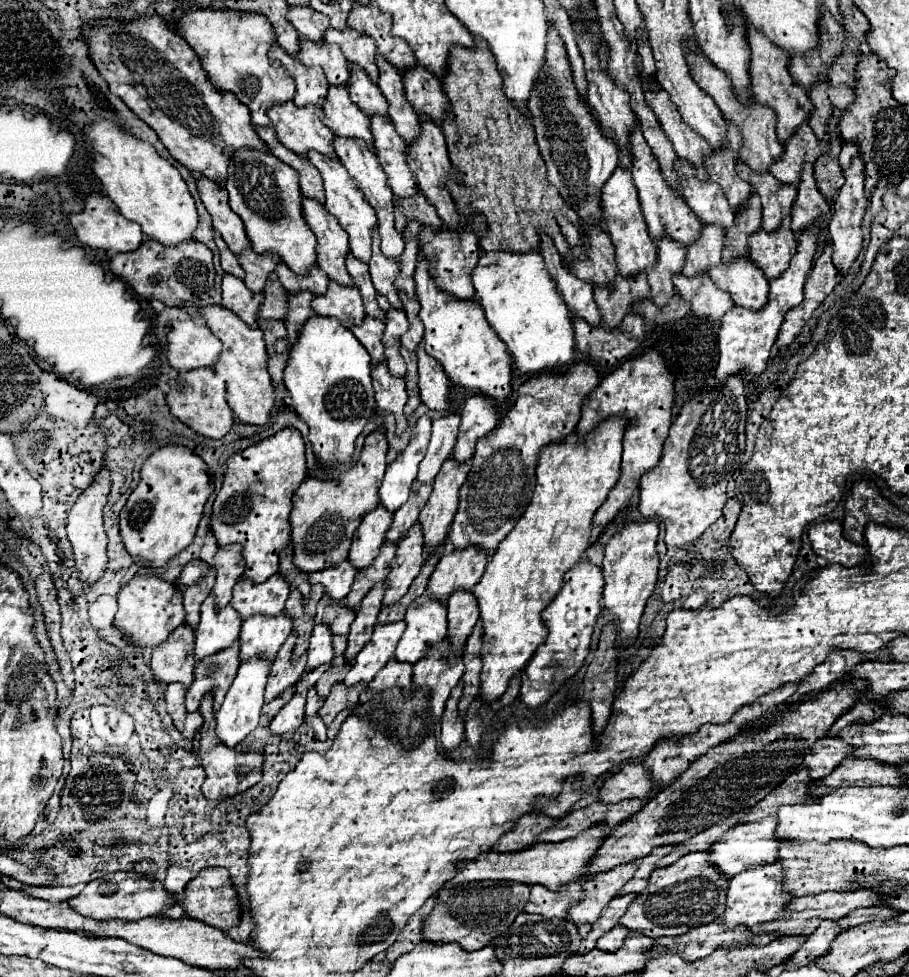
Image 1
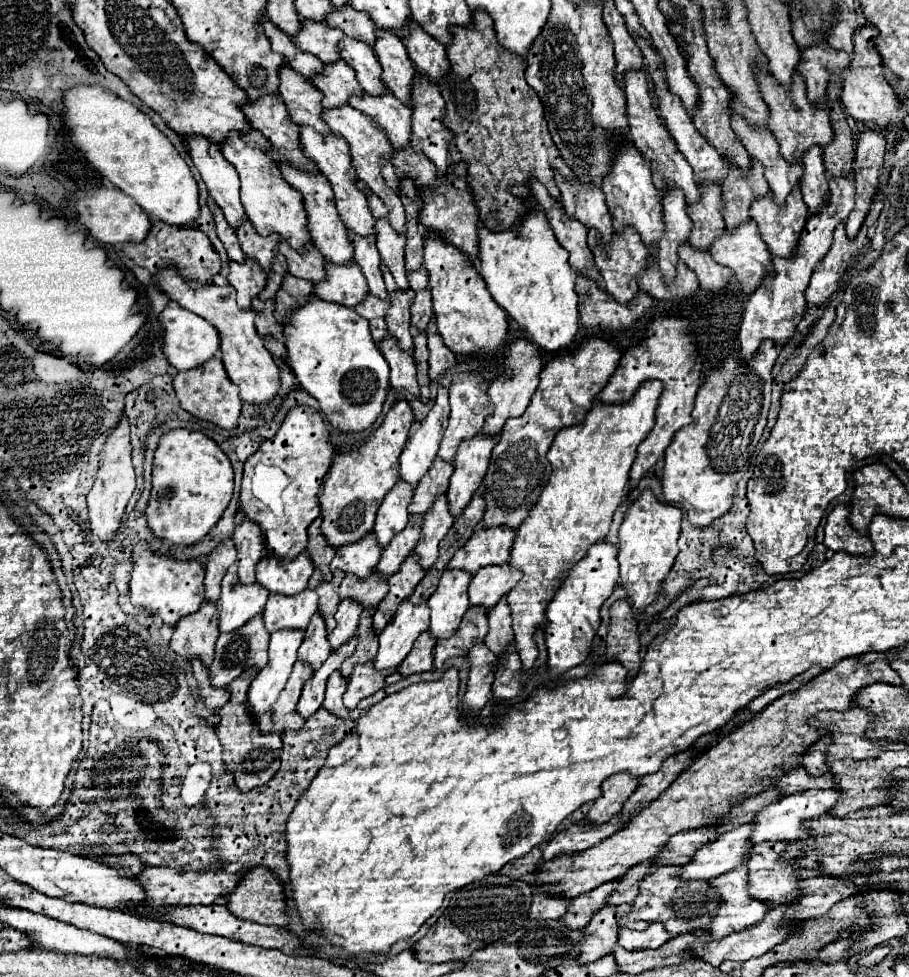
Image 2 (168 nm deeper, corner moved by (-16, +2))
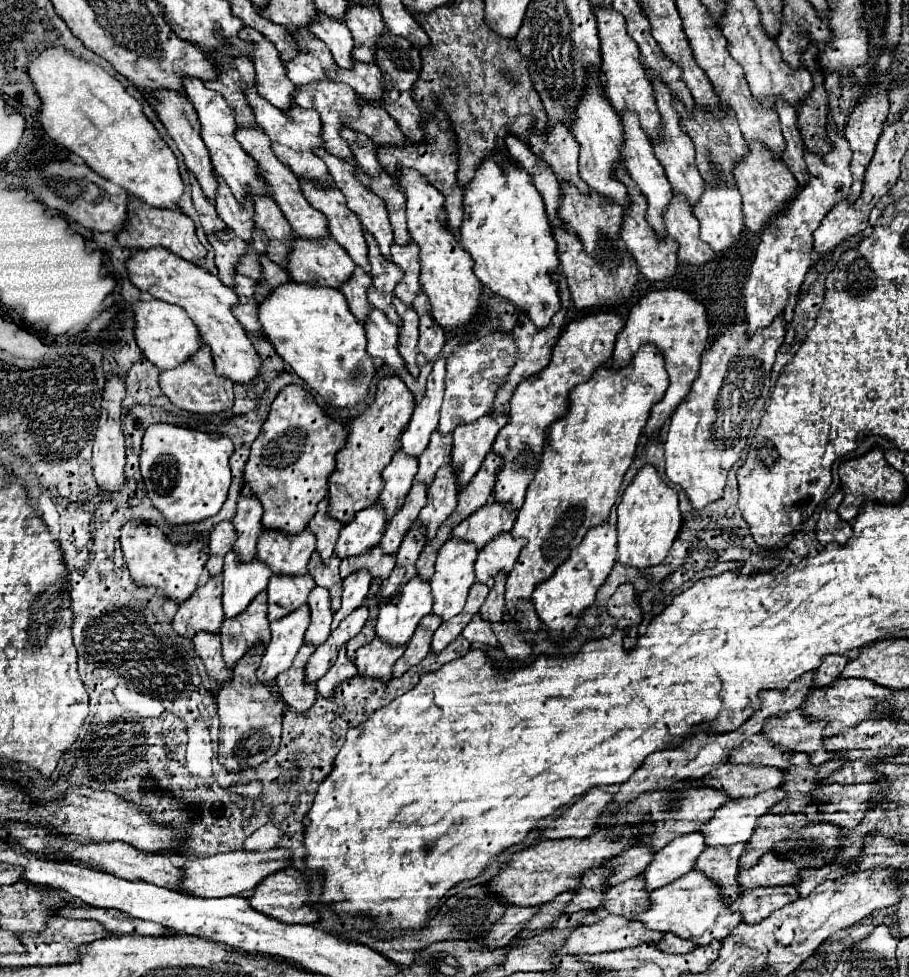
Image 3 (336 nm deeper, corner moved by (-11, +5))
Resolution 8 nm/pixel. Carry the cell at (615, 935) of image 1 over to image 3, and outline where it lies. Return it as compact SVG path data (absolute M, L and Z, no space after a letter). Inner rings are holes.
M671 931L663 933L663 939L657 941L657 947L661 947L667 953L685 953L685 951L695 949L693 943L687 943L687 939L681 939L679 935L673 935Z

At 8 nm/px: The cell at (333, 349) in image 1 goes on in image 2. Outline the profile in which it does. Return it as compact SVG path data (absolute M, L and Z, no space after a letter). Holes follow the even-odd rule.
M312 294L312 298L308 298L308 302L304 302L304 306L300 306L300 310L296 310L296 314L292 314L292 318L288 318L282 326L286 334L288 364L292 366L292 372L296 374L300 386L320 402L320 408L328 422L332 426L338 426L342 432L362 432L370 428L382 410L390 368L370 336L368 320L360 318L360 314L356 314L352 308L324 302L322 298L316 298Z

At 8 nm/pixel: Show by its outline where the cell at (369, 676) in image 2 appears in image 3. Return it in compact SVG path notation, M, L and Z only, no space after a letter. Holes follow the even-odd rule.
M373 639L369 645L357 649L353 663L359 669L359 675L387 683L391 679L391 667L403 651L405 647L387 647L385 643L379 643L379 639Z

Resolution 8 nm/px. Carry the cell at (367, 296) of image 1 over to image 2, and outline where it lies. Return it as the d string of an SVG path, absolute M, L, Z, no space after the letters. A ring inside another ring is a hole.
M350 232L350 240L354 246L354 262L358 262L358 266L362 268L362 274L368 280L370 294L374 294L378 298L388 298L386 286L382 280L382 272L380 272L380 254L376 250L374 236L372 238L360 238L360 234Z

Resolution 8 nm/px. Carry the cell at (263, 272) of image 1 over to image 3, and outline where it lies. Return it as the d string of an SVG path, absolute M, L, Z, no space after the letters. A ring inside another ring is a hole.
M219 179L219 191L217 191L215 207L217 207L219 217L227 223L227 227L235 235L239 235L241 239L251 243L253 227L255 227L255 223L253 223L253 201L247 199L247 207L239 207L239 203L231 195L227 183L223 183L223 179Z

